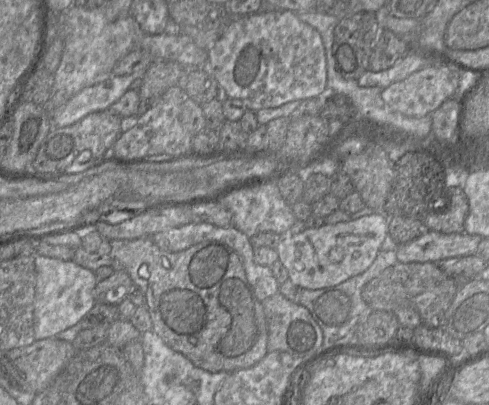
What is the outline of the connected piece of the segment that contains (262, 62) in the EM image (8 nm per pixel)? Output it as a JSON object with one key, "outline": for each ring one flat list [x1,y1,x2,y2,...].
{"outline":[[264,9,234,18,208,50,207,70,220,85,221,96,240,99,249,110,255,112,326,94,327,60,322,37,315,28,301,21,290,10]]}

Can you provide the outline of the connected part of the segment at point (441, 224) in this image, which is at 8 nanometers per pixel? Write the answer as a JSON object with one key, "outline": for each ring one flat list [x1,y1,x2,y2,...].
{"outline":[[446,187,445,212,430,212,424,224,431,231,451,234,463,233,464,221,469,211,468,198,463,188]]}

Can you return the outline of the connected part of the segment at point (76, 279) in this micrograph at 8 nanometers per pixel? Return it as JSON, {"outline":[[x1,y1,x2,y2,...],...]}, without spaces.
{"outline":[[36,255,36,293,34,298,34,333,36,340,54,338,60,332,80,322,96,303,95,273,83,268,72,260]]}

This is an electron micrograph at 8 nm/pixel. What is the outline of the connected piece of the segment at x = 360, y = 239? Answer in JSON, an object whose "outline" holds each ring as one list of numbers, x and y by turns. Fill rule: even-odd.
{"outline":[[373,213,348,222,307,228,298,234,282,235,276,247,278,260,287,269,289,280,302,289,317,290,336,286,366,271,374,262,388,234,389,218]]}

